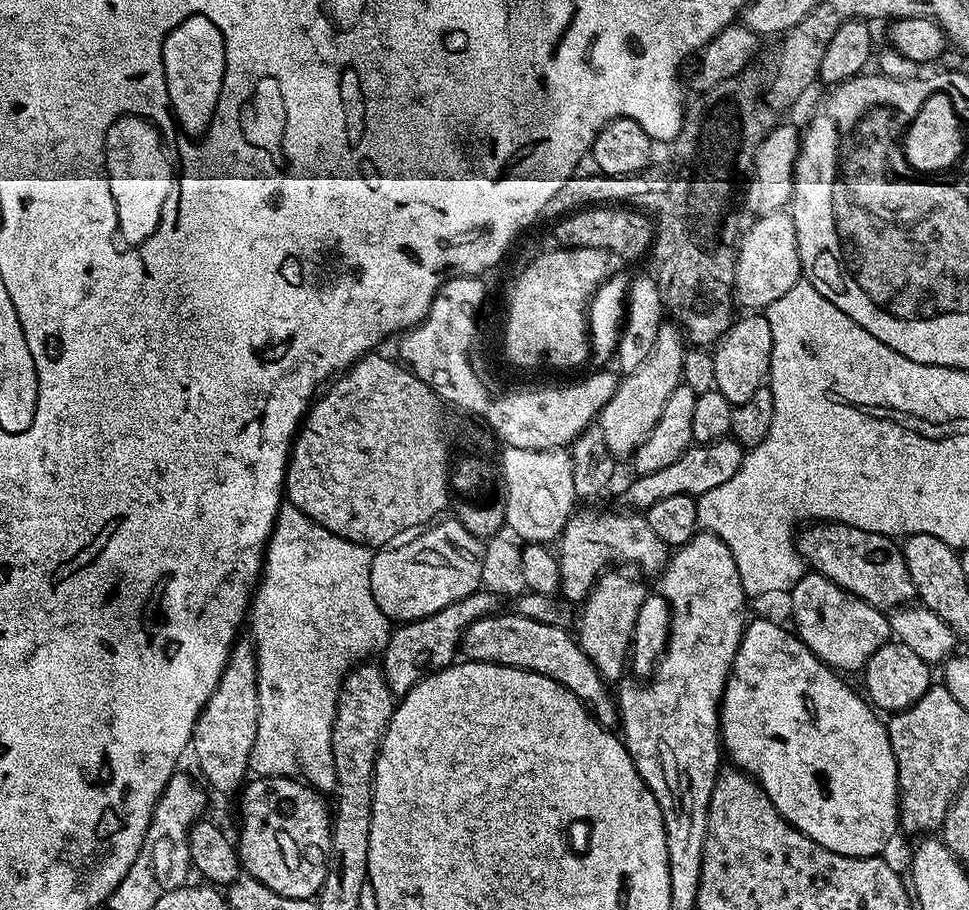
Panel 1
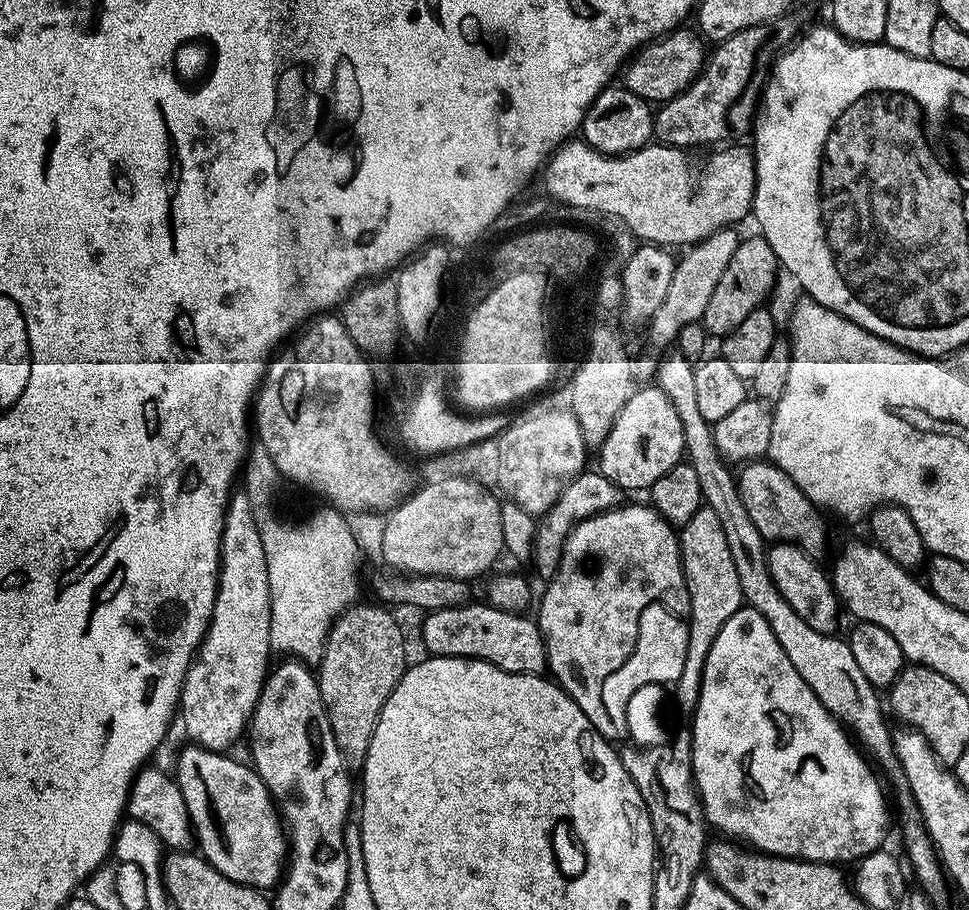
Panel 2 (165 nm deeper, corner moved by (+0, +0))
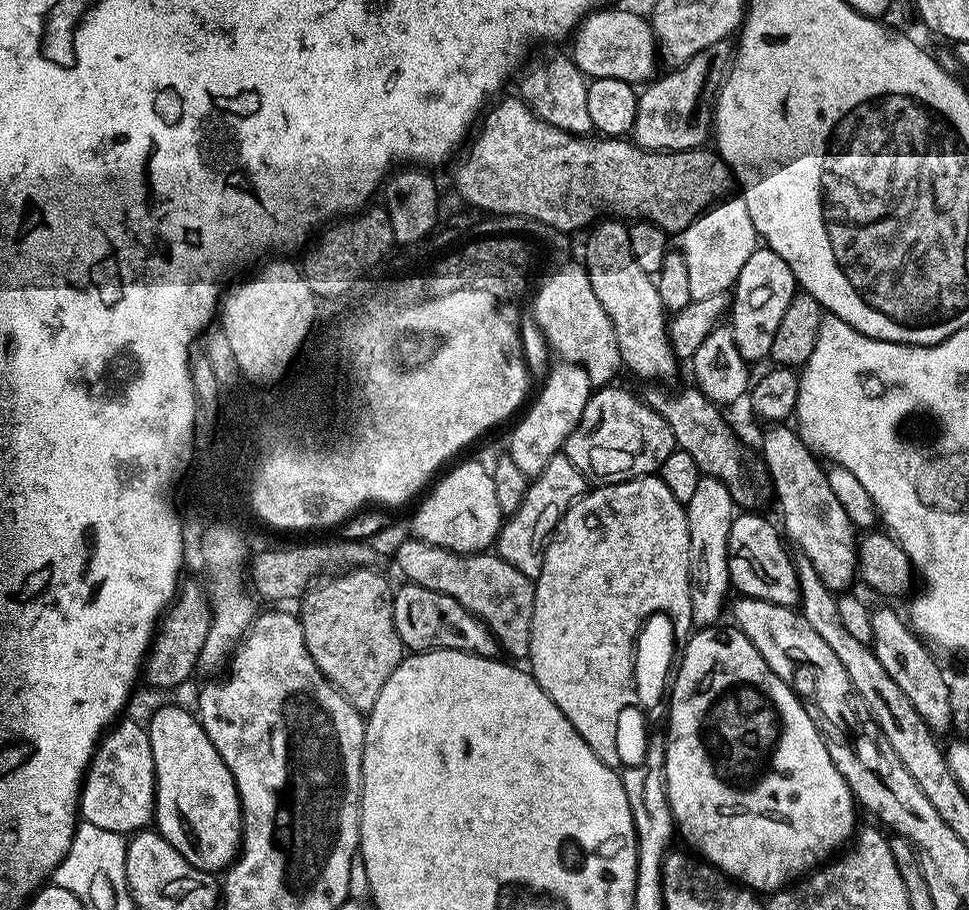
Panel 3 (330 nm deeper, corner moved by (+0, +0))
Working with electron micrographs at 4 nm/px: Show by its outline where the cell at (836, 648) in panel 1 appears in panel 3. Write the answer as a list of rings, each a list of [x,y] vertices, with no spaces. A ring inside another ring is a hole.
[[[752,510],[745,511],[737,515],[730,526],[728,569],[732,588],[740,591],[739,595],[744,598],[765,600],[778,606],[796,608],[800,603],[800,587],[793,553],[788,553],[789,545],[781,529],[777,525],[775,528],[766,517],[755,516],[756,514]]]

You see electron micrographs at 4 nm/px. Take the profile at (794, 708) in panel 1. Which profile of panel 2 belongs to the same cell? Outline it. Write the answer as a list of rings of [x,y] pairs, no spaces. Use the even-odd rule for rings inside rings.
[[[742,606],[734,614],[730,614],[730,618],[726,618],[726,626],[718,630],[718,638],[714,638],[714,646],[710,646],[710,654],[706,654],[706,666],[702,670],[698,702],[691,716],[692,779],[696,781],[700,806],[704,810],[704,819],[709,829],[717,828],[720,831],[717,833],[721,837],[743,842],[755,851],[769,856],[815,860],[818,864],[839,865],[840,860],[859,862],[883,845],[880,843],[888,832],[888,804],[884,801],[884,788],[880,785],[879,778],[872,773],[873,765],[854,743],[853,737],[846,731],[844,725],[836,717],[831,716],[826,706],[822,706],[822,702],[814,694],[814,690],[806,686],[802,674],[794,670],[794,662],[786,658],[786,650],[782,650],[778,638],[774,638],[774,630],[770,630],[770,622],[766,622],[766,618],[758,614],[758,610]]]

